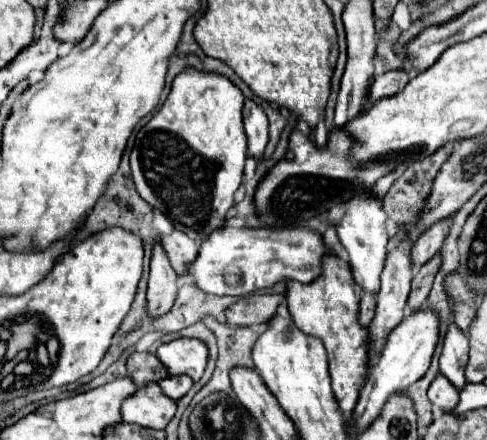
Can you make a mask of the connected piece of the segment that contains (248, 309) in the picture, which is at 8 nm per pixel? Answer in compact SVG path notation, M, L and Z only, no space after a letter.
M264 294L264 296L248 296L240 298L232 306L224 310L226 324L228 326L252 326L252 324L264 324L268 318L276 314L276 308L280 304L280 296L276 294Z

